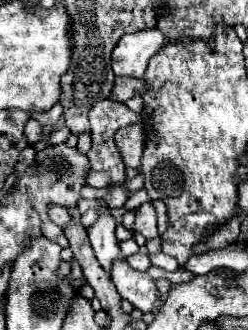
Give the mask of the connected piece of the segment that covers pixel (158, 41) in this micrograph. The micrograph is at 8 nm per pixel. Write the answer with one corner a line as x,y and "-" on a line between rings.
155,27
123,35
113,51
113,73
123,77
143,77
149,59
167,47
167,37

